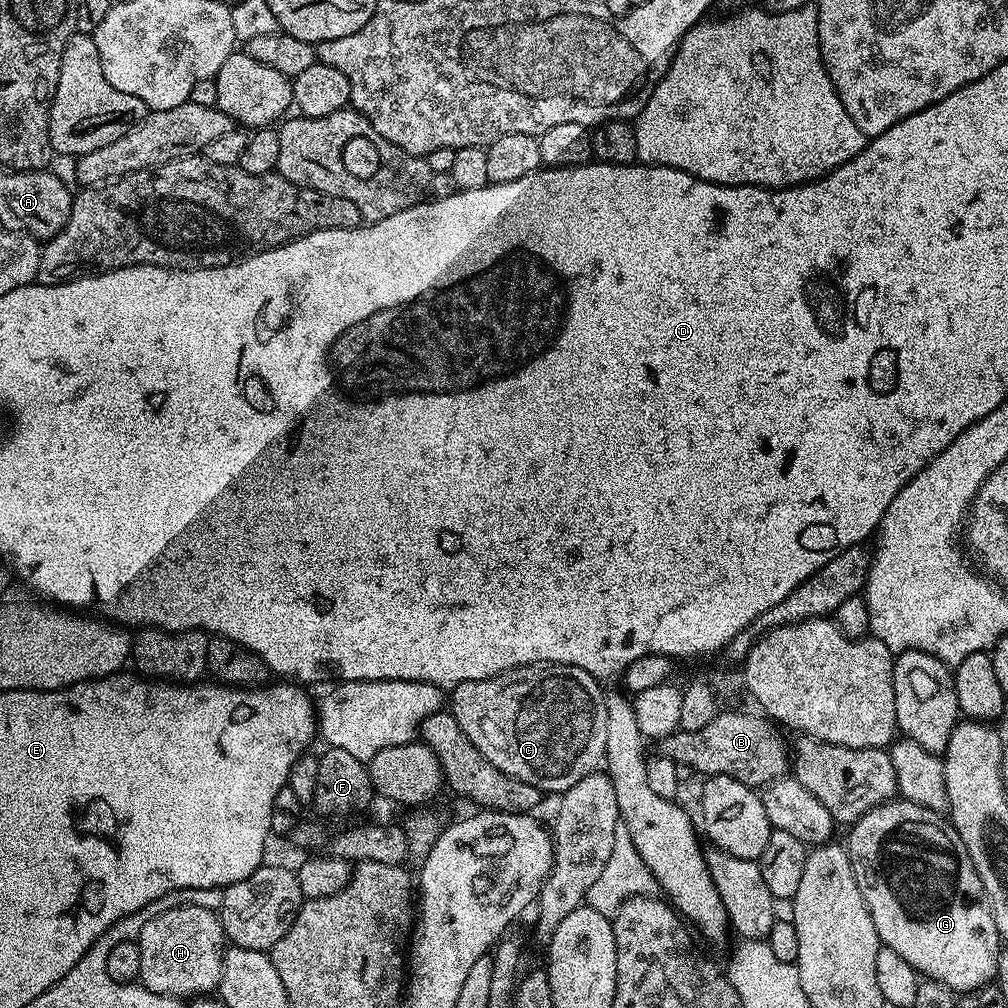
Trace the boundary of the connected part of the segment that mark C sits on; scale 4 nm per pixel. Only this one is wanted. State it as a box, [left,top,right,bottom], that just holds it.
[450,664,610,794]

